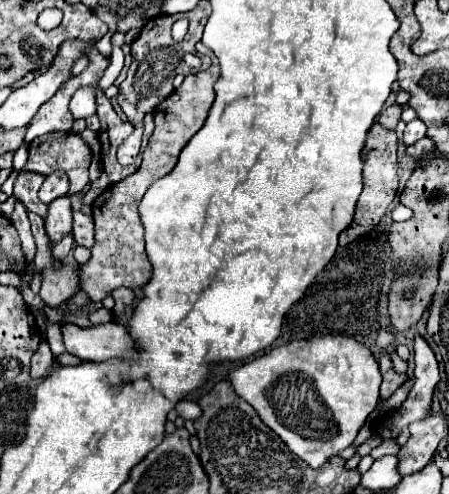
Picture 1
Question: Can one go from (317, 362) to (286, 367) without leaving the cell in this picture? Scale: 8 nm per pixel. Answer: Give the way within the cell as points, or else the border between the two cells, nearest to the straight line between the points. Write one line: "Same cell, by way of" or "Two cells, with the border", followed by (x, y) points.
Same cell, by way of (301, 366)

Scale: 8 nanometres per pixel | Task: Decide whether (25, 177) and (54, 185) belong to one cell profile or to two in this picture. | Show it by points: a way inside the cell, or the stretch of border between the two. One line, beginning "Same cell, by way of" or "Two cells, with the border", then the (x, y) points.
Two cells, with the border (45, 176), (45, 181), (44, 183), (42, 183), (38, 195), (42, 203), (49, 205)

